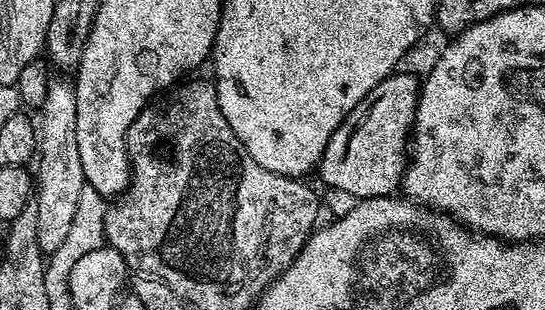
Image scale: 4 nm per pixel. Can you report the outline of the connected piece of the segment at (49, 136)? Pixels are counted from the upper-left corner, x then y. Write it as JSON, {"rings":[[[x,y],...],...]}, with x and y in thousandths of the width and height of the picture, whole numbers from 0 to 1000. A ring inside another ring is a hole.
{"rings":[[[70,400],[70,542],[66,539],[66,652],[72,671],[68,781],[81,819],[97,819],[116,803],[116,781],[128,745],[136,684],[150,606],[160,594],[154,535],[141,461],[141,403]]]}

